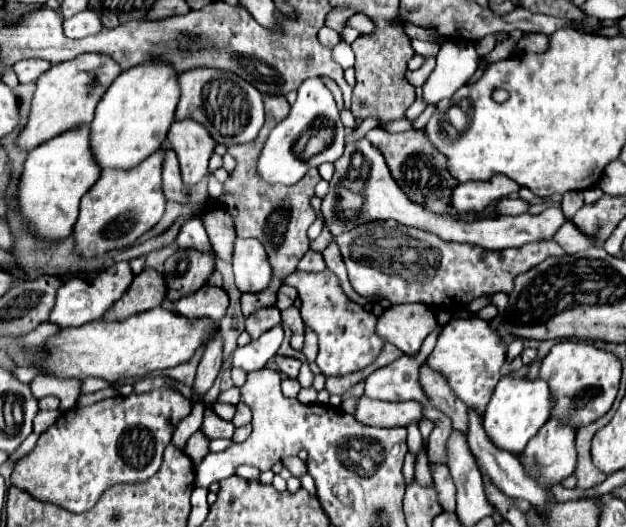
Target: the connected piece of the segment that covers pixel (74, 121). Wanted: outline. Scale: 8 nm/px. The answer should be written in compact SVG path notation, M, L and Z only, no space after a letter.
M89 53L75 57L67 63L57 63L37 79L37 91L31 105L31 115L27 127L19 133L17 145L25 151L35 149L37 145L57 137L59 133L73 129L81 123L91 123L95 117L95 107L109 85L117 79L121 67L115 59L101 53Z

